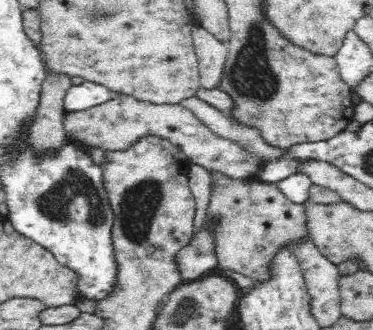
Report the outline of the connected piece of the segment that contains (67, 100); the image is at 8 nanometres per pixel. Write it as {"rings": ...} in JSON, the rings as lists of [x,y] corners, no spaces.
{"rings":[[[86,81],[72,85],[64,95],[63,108],[65,112],[74,112],[100,105],[116,96],[117,93],[94,81]]]}

